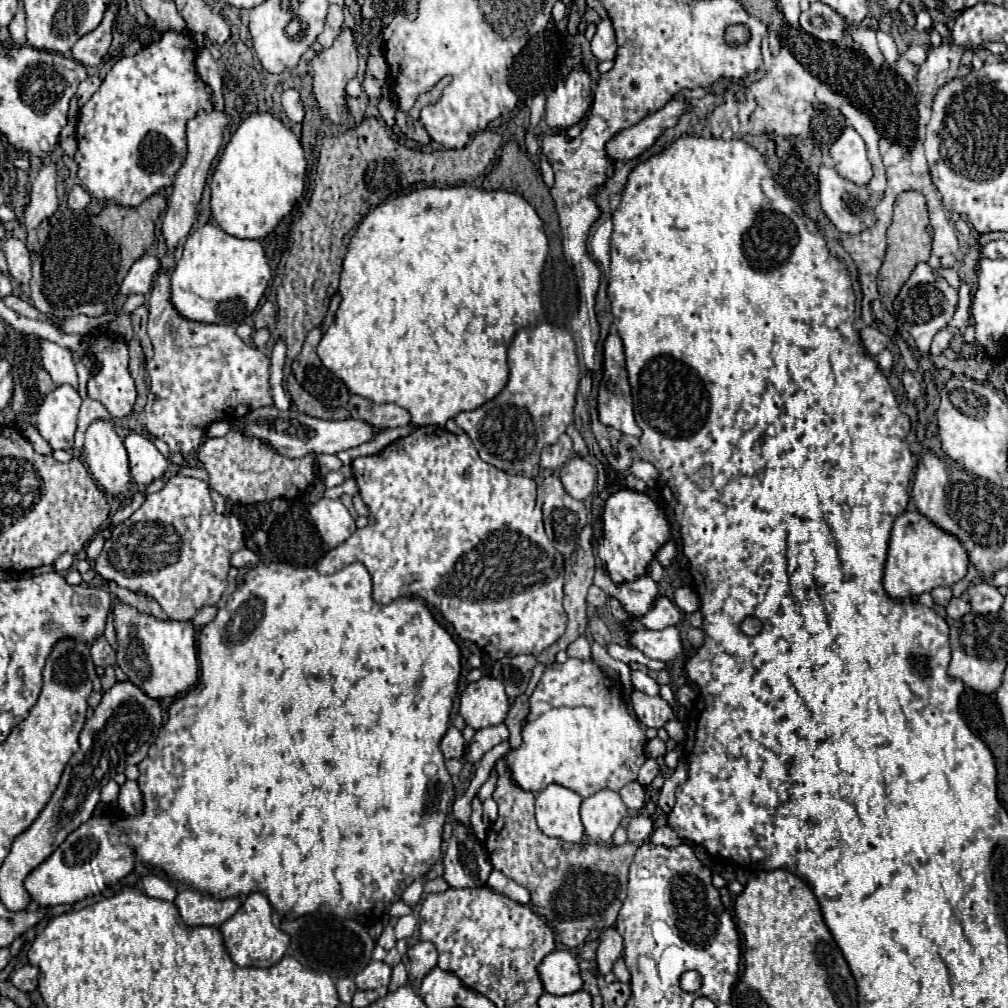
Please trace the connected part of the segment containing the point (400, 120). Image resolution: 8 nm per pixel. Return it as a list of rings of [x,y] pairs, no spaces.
[[[396,105],[396,125],[402,129],[402,133],[406,133],[410,139],[418,141],[418,143],[428,143],[430,137],[426,133],[426,129],[422,127],[420,119],[418,119],[418,111],[408,111],[404,113],[398,105]]]

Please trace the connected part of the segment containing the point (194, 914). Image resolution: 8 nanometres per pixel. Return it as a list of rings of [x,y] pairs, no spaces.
[[[186,889],[186,891],[178,893],[174,903],[186,925],[220,927],[224,921],[228,921],[238,911],[238,907],[242,905],[242,899],[240,897],[214,899],[210,895],[202,897],[200,891]]]

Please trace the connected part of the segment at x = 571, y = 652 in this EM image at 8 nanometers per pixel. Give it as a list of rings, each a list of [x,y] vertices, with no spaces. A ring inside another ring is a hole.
[[[578,637],[574,643],[568,645],[566,653],[568,653],[568,657],[578,657],[578,659],[588,661],[590,659],[590,643],[586,641],[586,637]]]

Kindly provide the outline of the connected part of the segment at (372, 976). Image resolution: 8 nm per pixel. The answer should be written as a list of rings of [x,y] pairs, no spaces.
[[[370,961],[358,975],[356,975],[356,987],[358,989],[372,989],[372,991],[380,991],[380,995],[384,995],[388,991],[388,983],[390,983],[390,967],[382,961]]]

